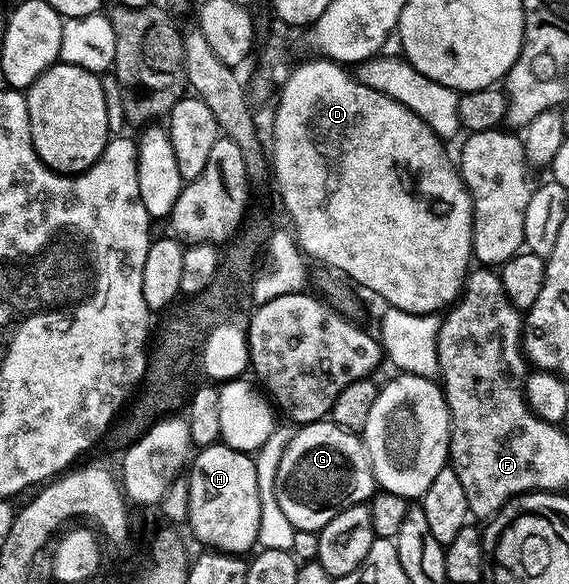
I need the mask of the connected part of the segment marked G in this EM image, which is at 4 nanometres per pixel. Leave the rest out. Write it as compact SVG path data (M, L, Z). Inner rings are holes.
M331 421L307 423L297 431L297 435L285 445L284 452L276 463L276 503L290 528L318 533L323 527L330 525L330 521L334 521L334 517L338 517L342 509L367 504L378 484L372 475L368 452L365 451L359 434L342 429Z

